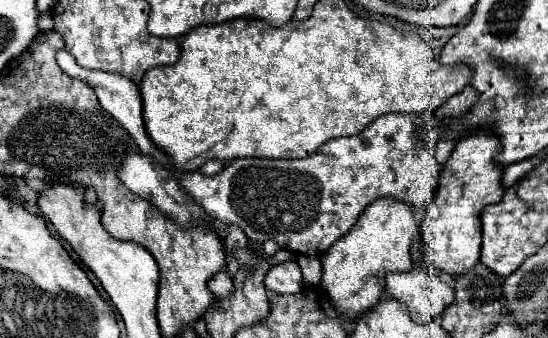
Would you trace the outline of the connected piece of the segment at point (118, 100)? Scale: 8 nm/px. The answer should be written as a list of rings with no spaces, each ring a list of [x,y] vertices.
[[[61,49],[61,51],[57,53],[57,65],[59,65],[67,75],[85,81],[85,83],[95,91],[95,95],[97,95],[97,99],[99,99],[99,105],[101,105],[125,131],[129,131],[129,135],[131,135],[131,137],[135,139],[135,143],[139,145],[141,153],[149,153],[151,157],[155,157],[155,159],[157,159],[159,163],[163,163],[163,165],[165,165],[165,161],[169,161],[167,155],[163,155],[163,153],[151,143],[151,139],[149,139],[149,135],[147,135],[147,131],[145,131],[143,117],[141,117],[141,95],[139,95],[139,87],[137,87],[133,81],[129,81],[129,79],[125,79],[125,77],[119,77],[117,73],[105,73],[105,71],[83,69],[83,67],[77,65],[75,57],[73,57],[69,51],[65,51],[65,49]]]

